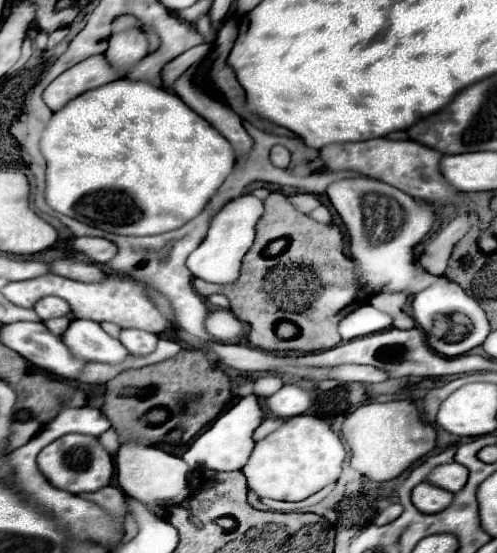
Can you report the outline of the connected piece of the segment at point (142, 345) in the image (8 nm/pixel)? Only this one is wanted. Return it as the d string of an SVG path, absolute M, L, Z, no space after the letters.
M121 330L119 342L129 350L129 354L135 356L145 356L155 350L157 346L157 336L145 330Z

